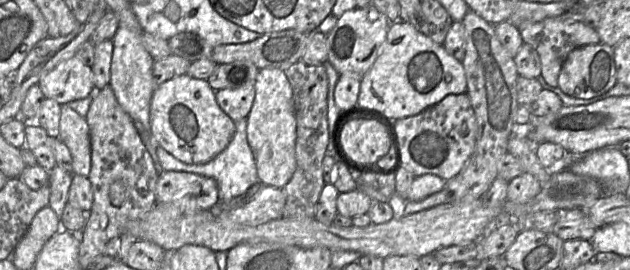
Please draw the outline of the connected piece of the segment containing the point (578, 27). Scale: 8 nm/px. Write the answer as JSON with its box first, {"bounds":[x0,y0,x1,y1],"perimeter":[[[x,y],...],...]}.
{"bounds":[520,19,601,87],"perimeter":[[[545,19],[532,23],[520,30],[523,42],[531,45],[541,60],[541,75],[552,87],[558,86],[558,77],[568,55],[576,48],[601,43],[597,31],[581,21]]]}

